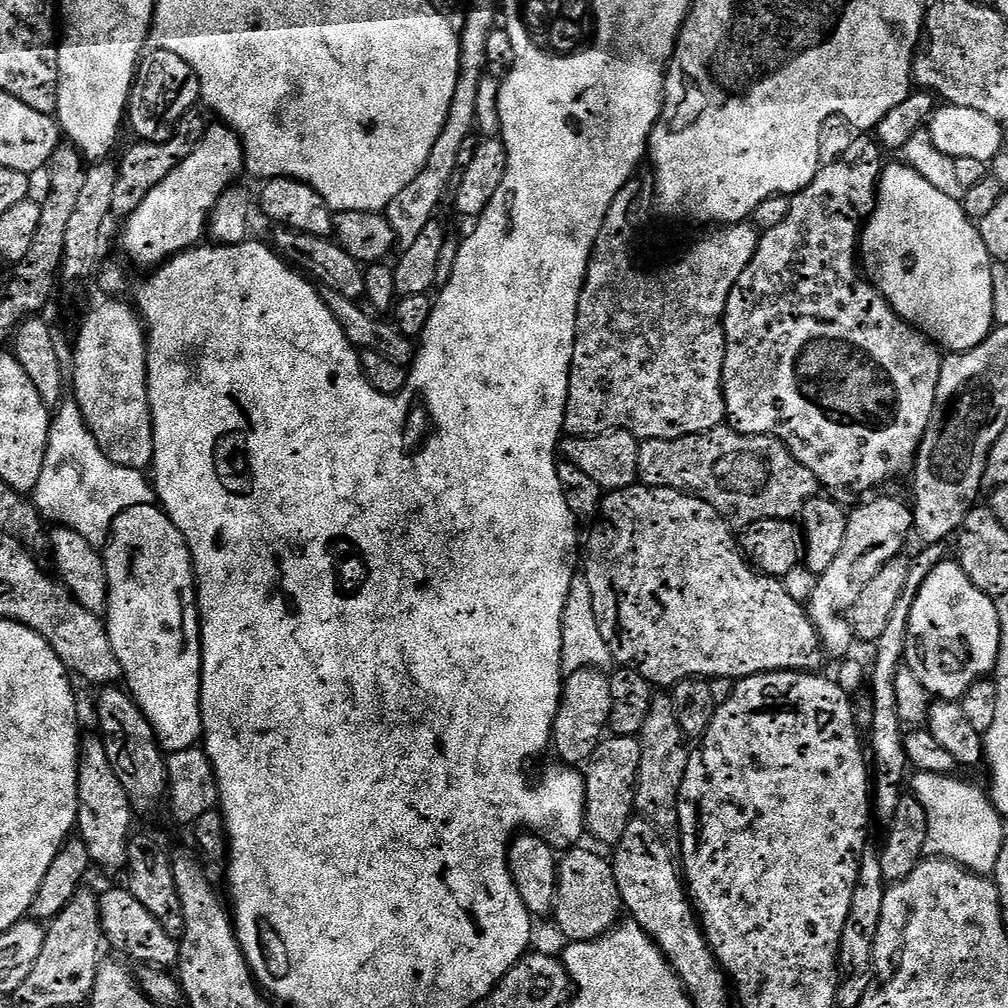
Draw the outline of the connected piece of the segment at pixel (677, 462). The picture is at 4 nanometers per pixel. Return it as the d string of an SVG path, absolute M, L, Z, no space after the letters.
M721 426L702 434L673 440L645 440L636 453L636 475L641 485L650 488L673 488L704 500L733 529L747 530L761 520L792 520L799 517L802 506L817 495L814 474L792 457L790 449L776 436L743 436L734 429Z

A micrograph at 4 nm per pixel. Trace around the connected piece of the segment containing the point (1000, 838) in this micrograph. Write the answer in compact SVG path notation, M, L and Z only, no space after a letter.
M916 772L913 777L911 795L922 806L928 823L927 851L933 857L962 865L969 863L970 855L975 869L995 869L1002 846L1006 843L1006 824L994 810L987 791L964 780L955 780L957 777L952 774L943 776L933 772Z

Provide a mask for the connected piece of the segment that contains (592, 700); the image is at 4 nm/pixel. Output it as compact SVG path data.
M591 667L573 669L565 677L562 684L561 700L552 720L550 744L552 750L563 759L563 763L576 766L587 761L588 756L596 749L601 738L602 730L611 719L612 691L608 676L600 674Z

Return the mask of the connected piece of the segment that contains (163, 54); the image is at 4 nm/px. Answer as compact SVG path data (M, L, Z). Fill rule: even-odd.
M152 48L145 51L136 65L136 76L132 79L132 89L128 95L126 109L127 127L132 127L132 132L137 141L149 140L162 142L170 138L176 129L178 118L182 114L193 111L200 94L200 84L196 75L178 58L178 54L170 54L170 50Z

